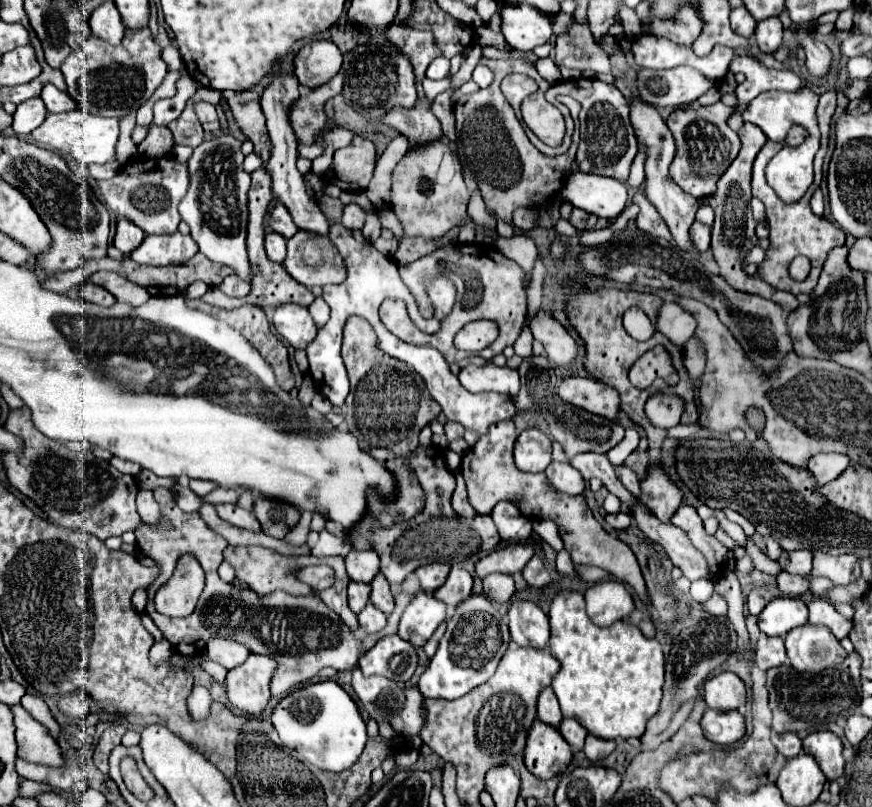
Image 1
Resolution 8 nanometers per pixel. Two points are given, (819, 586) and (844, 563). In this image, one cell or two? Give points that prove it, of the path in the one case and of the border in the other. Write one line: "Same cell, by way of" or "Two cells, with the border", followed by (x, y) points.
Two cells, with the border (809, 576), (822, 576), (831, 579), (835, 583), (835, 586)

